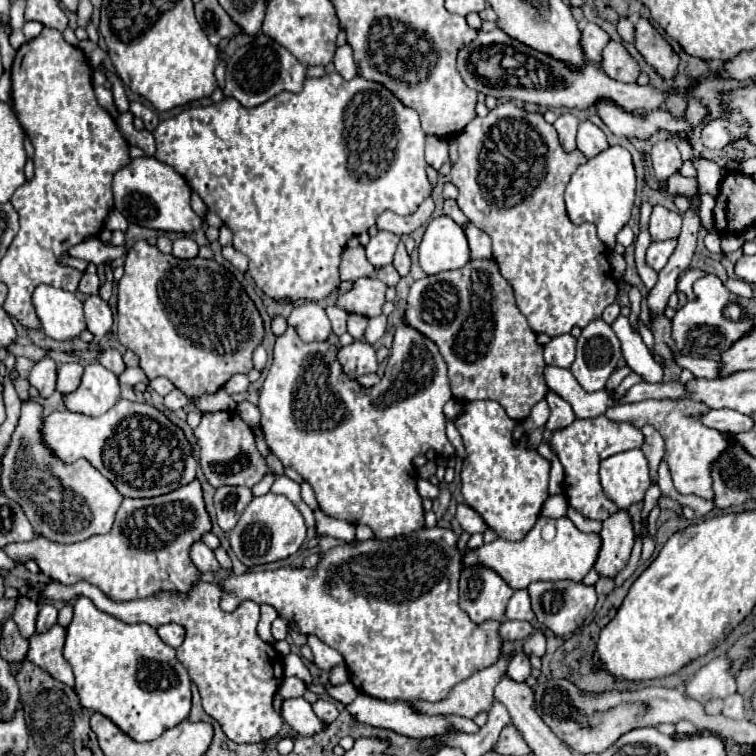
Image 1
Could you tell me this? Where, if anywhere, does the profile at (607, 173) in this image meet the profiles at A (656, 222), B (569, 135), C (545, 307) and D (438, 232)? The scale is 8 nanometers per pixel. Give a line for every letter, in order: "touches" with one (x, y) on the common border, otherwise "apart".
A: apart
B: apart
C: touches (583, 222)
D: apart

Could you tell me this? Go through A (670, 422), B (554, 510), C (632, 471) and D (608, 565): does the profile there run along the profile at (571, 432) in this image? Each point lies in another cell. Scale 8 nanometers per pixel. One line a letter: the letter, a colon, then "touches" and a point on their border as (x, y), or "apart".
A: touches (622, 421)
B: touches (565, 500)
C: touches (599, 476)
D: touches (611, 516)

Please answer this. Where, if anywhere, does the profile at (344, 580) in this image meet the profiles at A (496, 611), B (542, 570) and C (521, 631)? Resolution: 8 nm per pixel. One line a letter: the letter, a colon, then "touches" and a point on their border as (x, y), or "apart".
A: touches (463, 609)
B: touches (459, 550)
C: touches (499, 633)

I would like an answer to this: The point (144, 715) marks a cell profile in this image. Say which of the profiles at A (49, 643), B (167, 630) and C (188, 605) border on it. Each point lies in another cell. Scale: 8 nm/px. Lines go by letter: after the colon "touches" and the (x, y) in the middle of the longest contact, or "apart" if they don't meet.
A: touches (67, 660)
B: touches (164, 641)
C: touches (113, 615)

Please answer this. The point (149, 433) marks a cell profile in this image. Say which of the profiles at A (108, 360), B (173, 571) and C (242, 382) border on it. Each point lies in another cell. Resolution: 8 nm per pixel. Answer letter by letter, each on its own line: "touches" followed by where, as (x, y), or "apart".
A: apart
B: touches (159, 495)
C: apart

